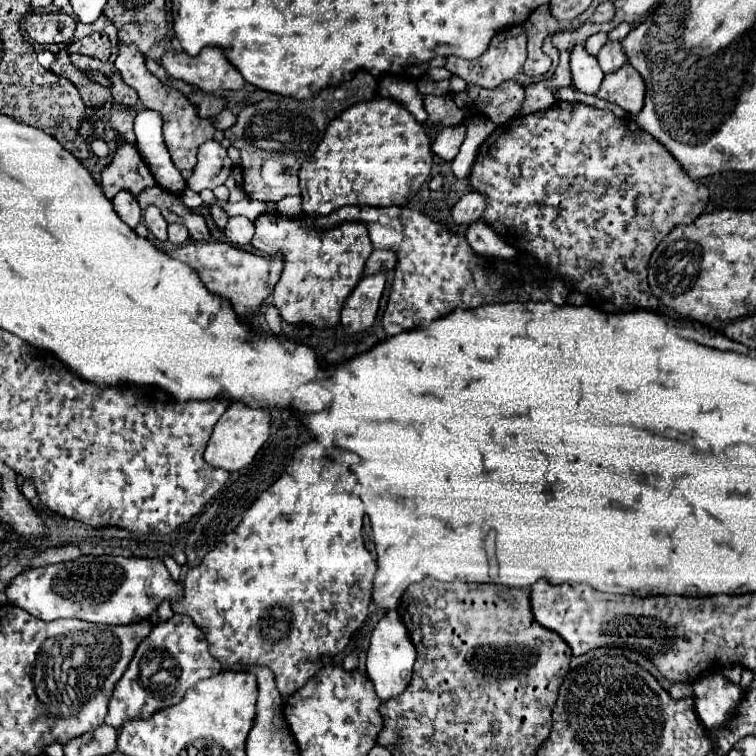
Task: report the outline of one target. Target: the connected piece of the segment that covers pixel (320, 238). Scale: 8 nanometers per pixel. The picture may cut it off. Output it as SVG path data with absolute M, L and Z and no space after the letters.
M279 212L261 214L255 220L255 236L251 244L265 252L283 252L285 268L273 290L273 304L289 324L309 324L315 328L335 328L345 298L357 286L363 274L363 262L373 252L367 228L361 222L347 222L337 228L319 232L311 230L313 216L287 220Z

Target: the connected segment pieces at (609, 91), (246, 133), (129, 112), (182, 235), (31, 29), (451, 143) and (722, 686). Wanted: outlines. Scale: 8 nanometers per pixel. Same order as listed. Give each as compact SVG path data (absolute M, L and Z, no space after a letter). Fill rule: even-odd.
M625 64L623 68L605 74L605 80L597 92L599 98L613 102L627 110L629 114L639 114L643 108L643 98L645 98L645 84L641 74L631 66Z
M359 70L349 82L329 86L325 92L327 96L319 94L317 98L309 100L279 96L245 106L237 116L237 124L225 132L231 144L241 150L243 192L249 198L261 202L279 202L285 196L299 196L297 172L301 168L301 162L311 156L319 146L327 124L337 118L345 108L357 102L373 100L375 92L377 80L373 78L373 74Z
M121 108L121 112L115 114L115 128L121 136L125 136L129 142L135 140L135 134L133 134L133 118L137 116L137 112L133 108Z
M169 224L169 240L173 244L185 244L189 238L189 232L183 224Z
M61 12L51 14L29 14L25 20L27 34L39 44L67 42L75 32L75 20ZM61 34L61 40L59 40Z
M463 124L445 128L445 130L435 138L431 150L433 150L441 160L451 162L451 160L457 156L463 138L465 138L465 126L463 126Z
M721 672L705 674L693 682L695 712L707 730L717 730L721 722L731 718L743 690L733 686Z

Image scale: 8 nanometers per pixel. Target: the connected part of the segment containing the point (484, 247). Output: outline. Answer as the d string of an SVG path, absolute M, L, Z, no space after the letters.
M477 220L467 228L467 240L479 256L493 256L499 260L515 258L515 250L509 244L505 244L495 234L495 230L491 230L491 226L487 226L483 220Z

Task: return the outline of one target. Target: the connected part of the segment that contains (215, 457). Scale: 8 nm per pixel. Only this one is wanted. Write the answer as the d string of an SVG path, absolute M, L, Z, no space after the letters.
M233 402L227 412L219 418L219 422L213 428L211 440L205 448L205 462L213 468L223 468L227 472L235 472L239 468L245 468L253 462L259 448L269 438L269 412L259 408L249 408L241 402Z

